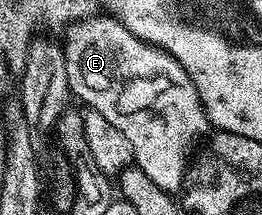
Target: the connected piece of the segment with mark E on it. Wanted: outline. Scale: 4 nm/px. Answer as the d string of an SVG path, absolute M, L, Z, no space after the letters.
M99 17L72 22L65 31L67 42L62 48L71 93L84 102L84 107L101 112L129 140L134 165L157 188L178 191L193 158L191 145L209 130L203 101L189 72L173 55L141 40L116 18Z

